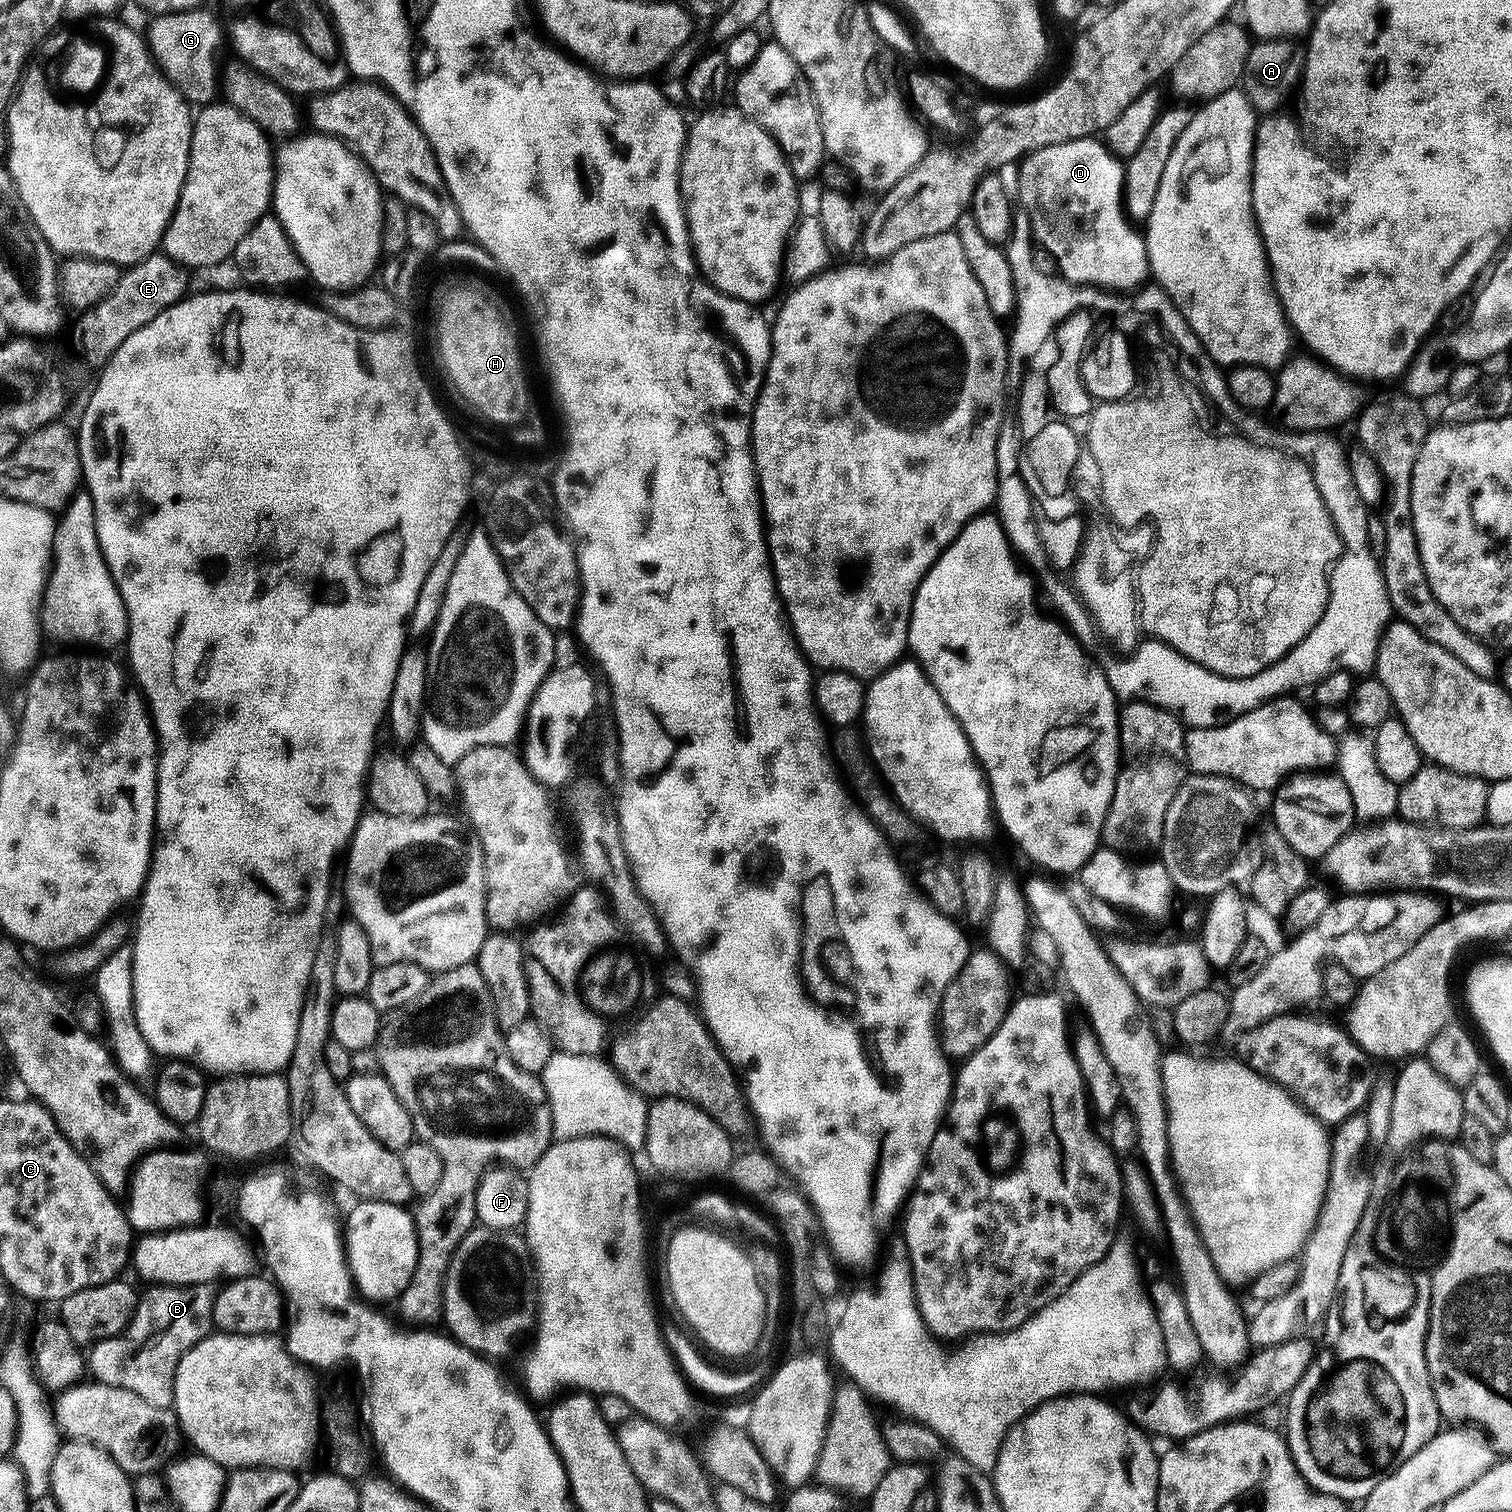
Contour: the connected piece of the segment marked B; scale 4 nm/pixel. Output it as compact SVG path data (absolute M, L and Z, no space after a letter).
M153 1283L145 1292L139 1293L136 1309L123 1332L114 1338L91 1345L86 1356L86 1364L97 1381L110 1386L118 1386L146 1398L150 1406L172 1408L174 1405L174 1378L178 1362L198 1342L202 1342L213 1331L212 1307L216 1301L217 1289L211 1283Z

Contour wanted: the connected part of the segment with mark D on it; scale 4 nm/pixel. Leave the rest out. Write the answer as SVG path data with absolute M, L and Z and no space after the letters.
M1085 138L1083 140L1071 140L1070 142L1062 142L1061 144L1038 148L1033 152L1029 152L1027 156L1019 161L1019 168L1020 173L1016 176L1016 188L1020 191L1020 200L1018 196L1019 207L1028 216L1031 235L1038 241L1039 247L1041 244L1044 247L1043 251L1052 257L1055 267L1057 269L1060 267L1058 272L1063 279L1068 280L1071 284L1097 286L1105 290L1134 290L1149 279L1148 245L1145 237L1141 233L1139 236L1132 229L1135 227L1130 223L1122 203L1124 198L1124 164L1117 157L1113 156L1099 139Z

